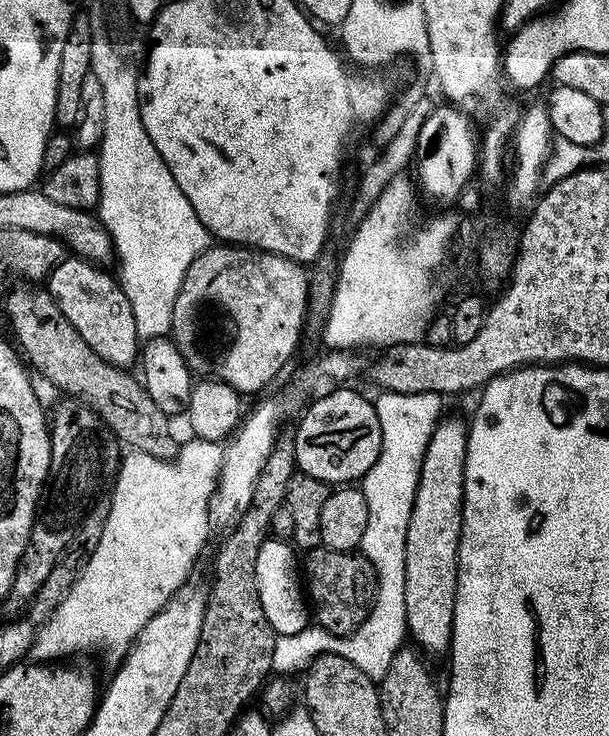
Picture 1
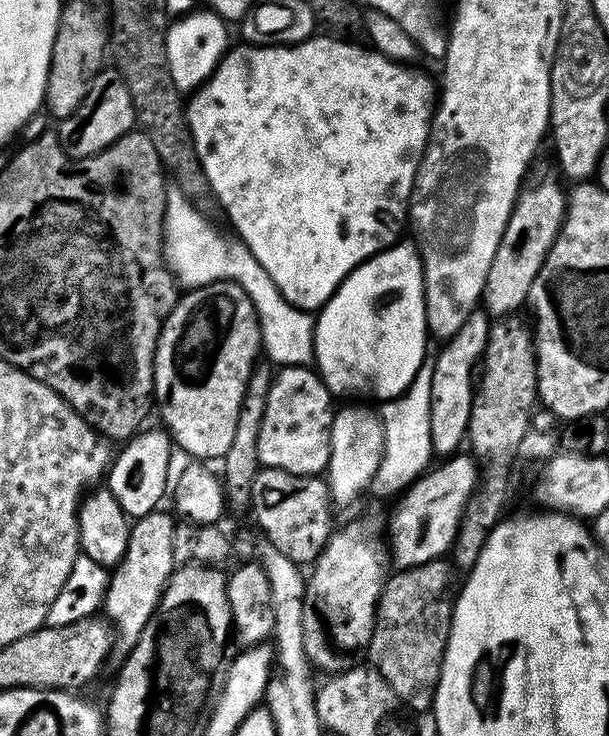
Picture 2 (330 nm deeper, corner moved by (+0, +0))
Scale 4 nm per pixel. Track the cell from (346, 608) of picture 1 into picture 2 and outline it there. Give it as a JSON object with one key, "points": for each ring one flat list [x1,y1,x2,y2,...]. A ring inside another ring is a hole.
{"points":[[442,563,431,565,432,580,424,580,424,572,420,570,400,570,395,573,397,576,387,577,376,606,373,636,366,649,367,663,386,678,397,701,416,712,427,708,429,711,436,703,444,647,448,645,448,632,452,628,454,600,444,593,448,588,449,565]]}

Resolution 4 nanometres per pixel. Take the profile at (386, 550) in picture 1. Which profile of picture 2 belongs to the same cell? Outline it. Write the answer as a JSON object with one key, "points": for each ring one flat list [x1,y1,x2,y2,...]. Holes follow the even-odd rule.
{"points":[[426,358,419,368,414,382,403,395,385,401,380,408,380,417,384,424,384,450,378,470,369,484,373,497,383,498,394,492,401,493,415,482,429,467,432,459,430,442,430,383,433,378,433,359]]}

